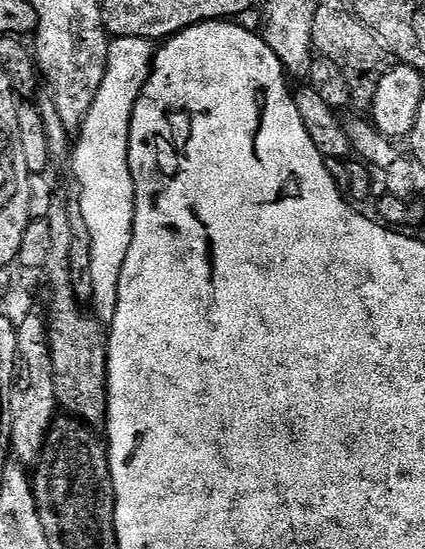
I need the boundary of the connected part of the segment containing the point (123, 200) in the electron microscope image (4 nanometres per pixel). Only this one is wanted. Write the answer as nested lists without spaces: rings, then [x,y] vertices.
[[[123,36],[111,39],[104,82],[100,82],[100,90],[96,90],[96,102],[92,102],[92,110],[88,110],[72,148],[74,176],[79,188],[76,208],[84,214],[90,235],[88,281],[94,295],[92,311],[104,322],[114,318],[120,270],[124,270],[124,258],[128,258],[128,246],[132,246],[134,237],[134,183],[128,166],[130,123],[132,110],[153,69],[155,55],[155,41]]]

